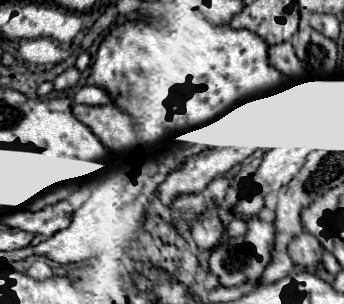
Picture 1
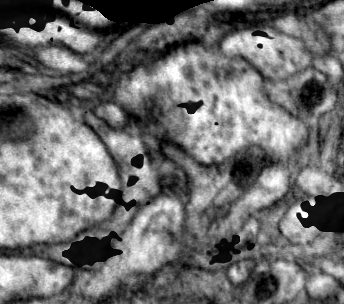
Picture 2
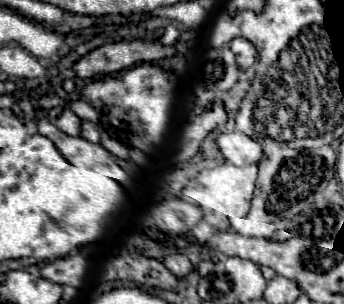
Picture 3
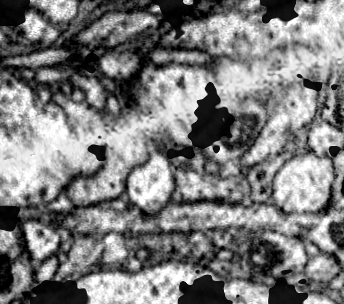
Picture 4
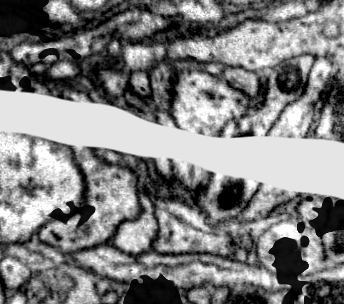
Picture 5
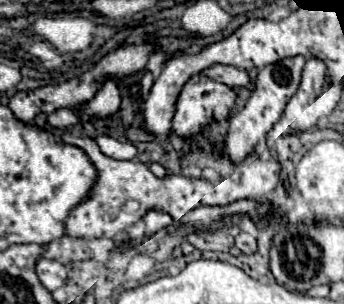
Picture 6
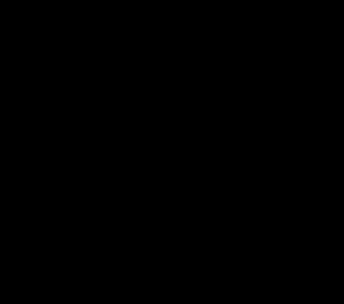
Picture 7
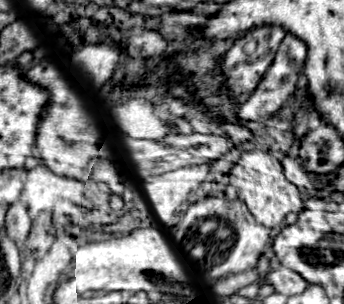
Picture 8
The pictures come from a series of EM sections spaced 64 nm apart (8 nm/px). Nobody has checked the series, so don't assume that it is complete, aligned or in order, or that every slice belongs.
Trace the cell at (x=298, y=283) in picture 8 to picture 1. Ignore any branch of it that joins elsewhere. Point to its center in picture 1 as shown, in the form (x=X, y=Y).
(x=304, y=252)

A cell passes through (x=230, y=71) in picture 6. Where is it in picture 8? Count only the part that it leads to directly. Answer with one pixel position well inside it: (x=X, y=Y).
(x=148, y=44)

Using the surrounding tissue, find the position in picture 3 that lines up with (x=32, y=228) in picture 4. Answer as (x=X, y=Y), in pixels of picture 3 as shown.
(x=29, y=280)

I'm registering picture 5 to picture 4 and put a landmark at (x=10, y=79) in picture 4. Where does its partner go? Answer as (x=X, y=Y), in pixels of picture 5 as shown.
(x=23, y=69)

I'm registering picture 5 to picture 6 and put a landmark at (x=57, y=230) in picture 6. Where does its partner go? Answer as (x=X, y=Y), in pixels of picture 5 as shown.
(x=30, y=233)

